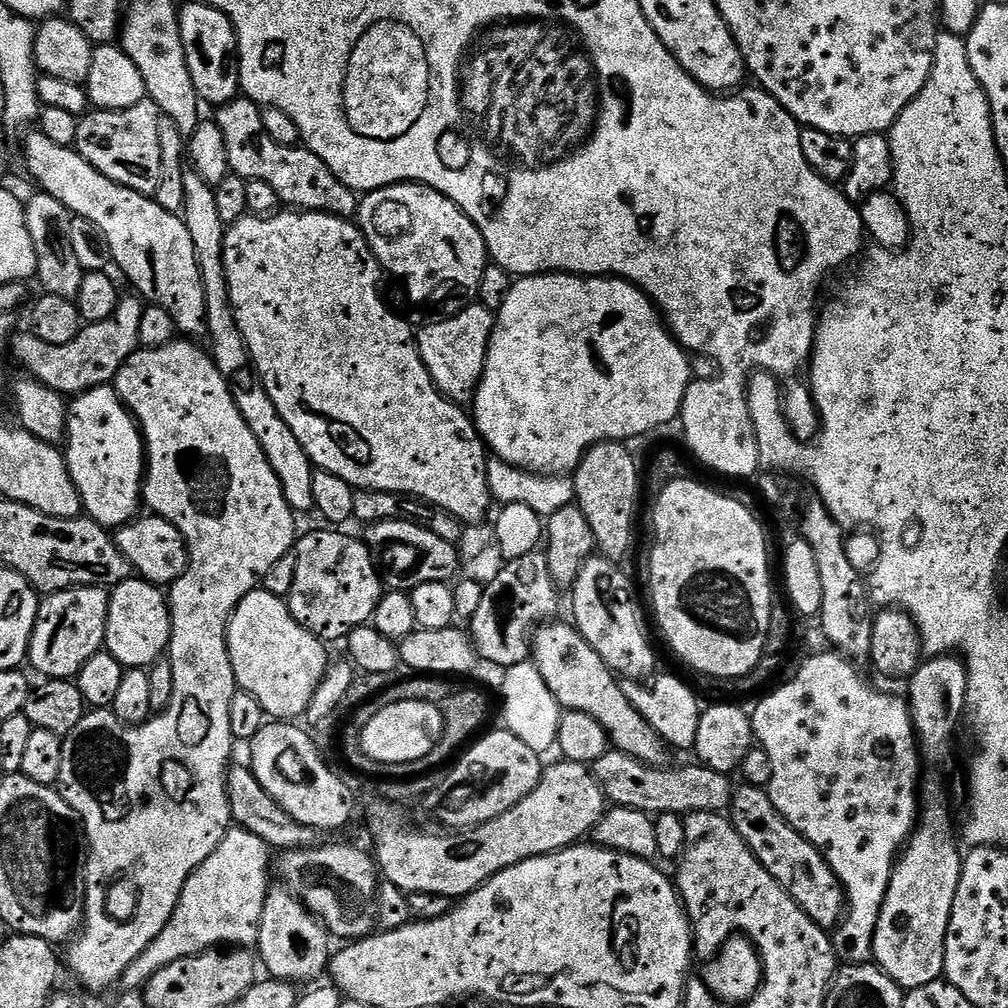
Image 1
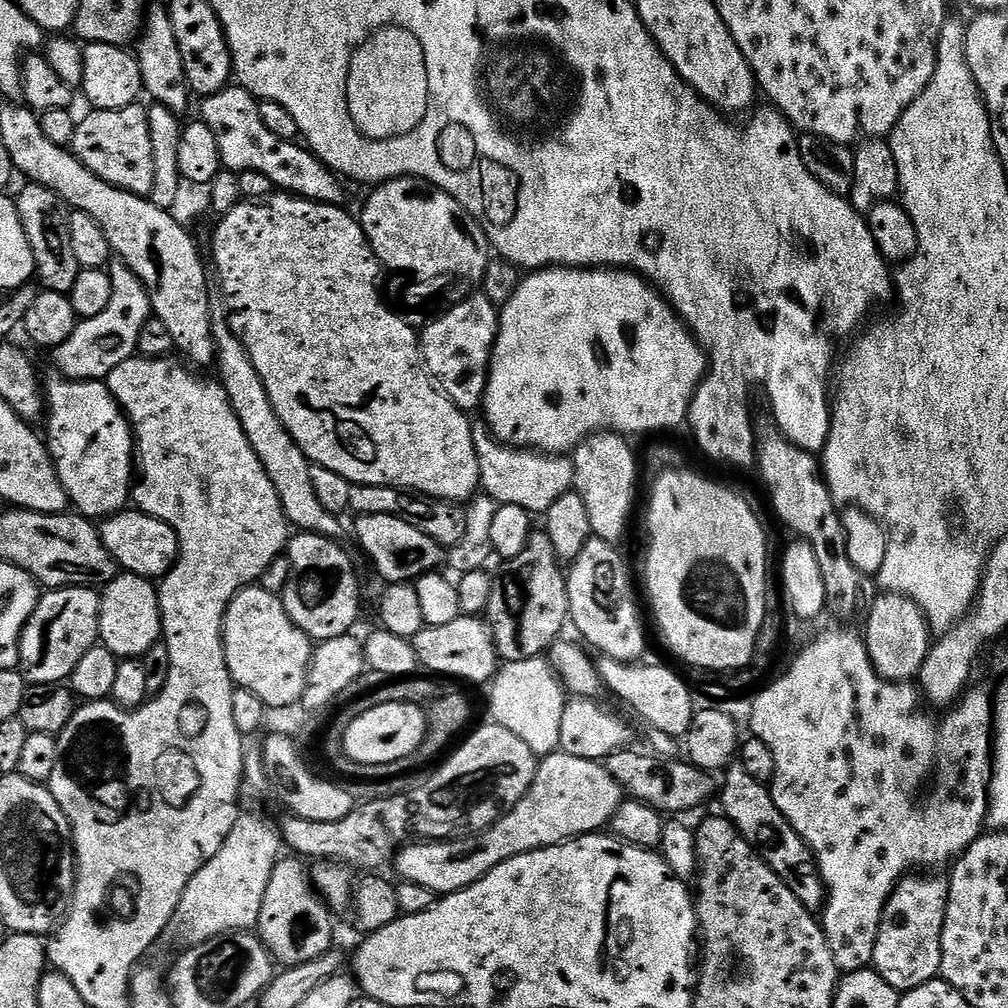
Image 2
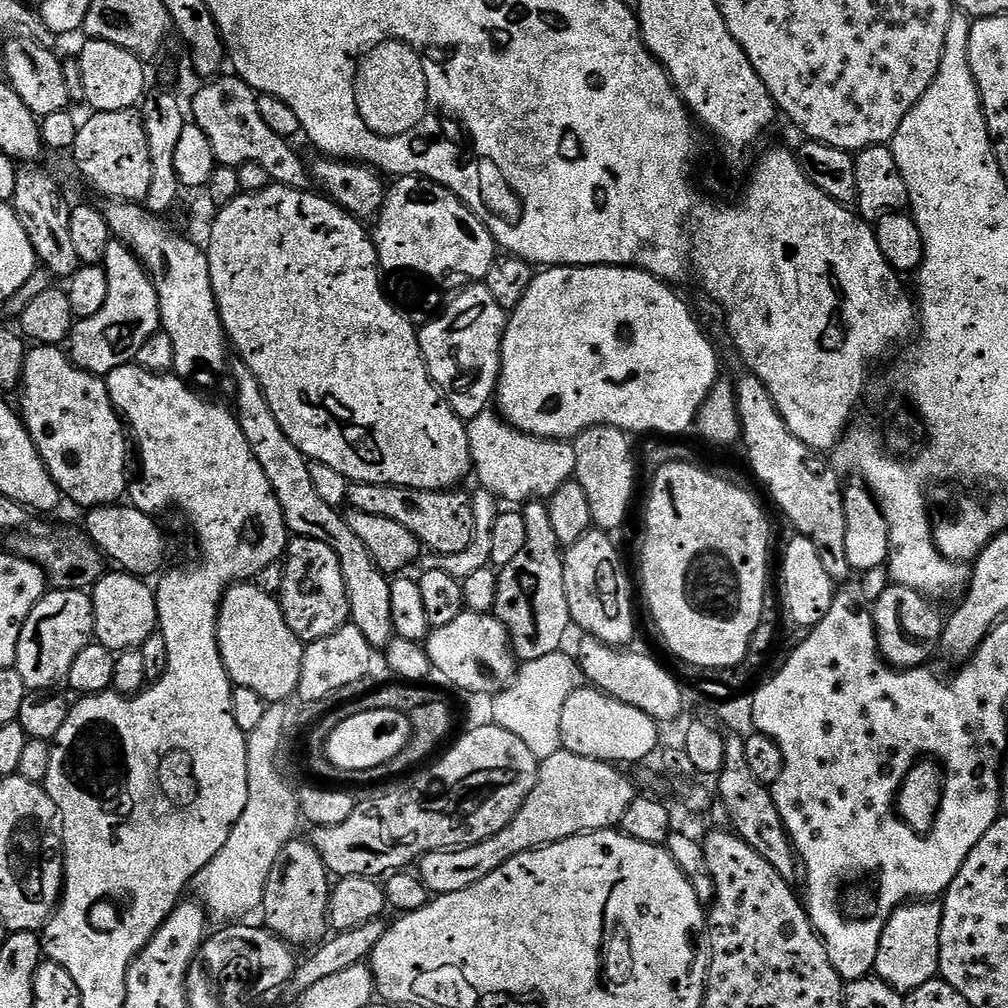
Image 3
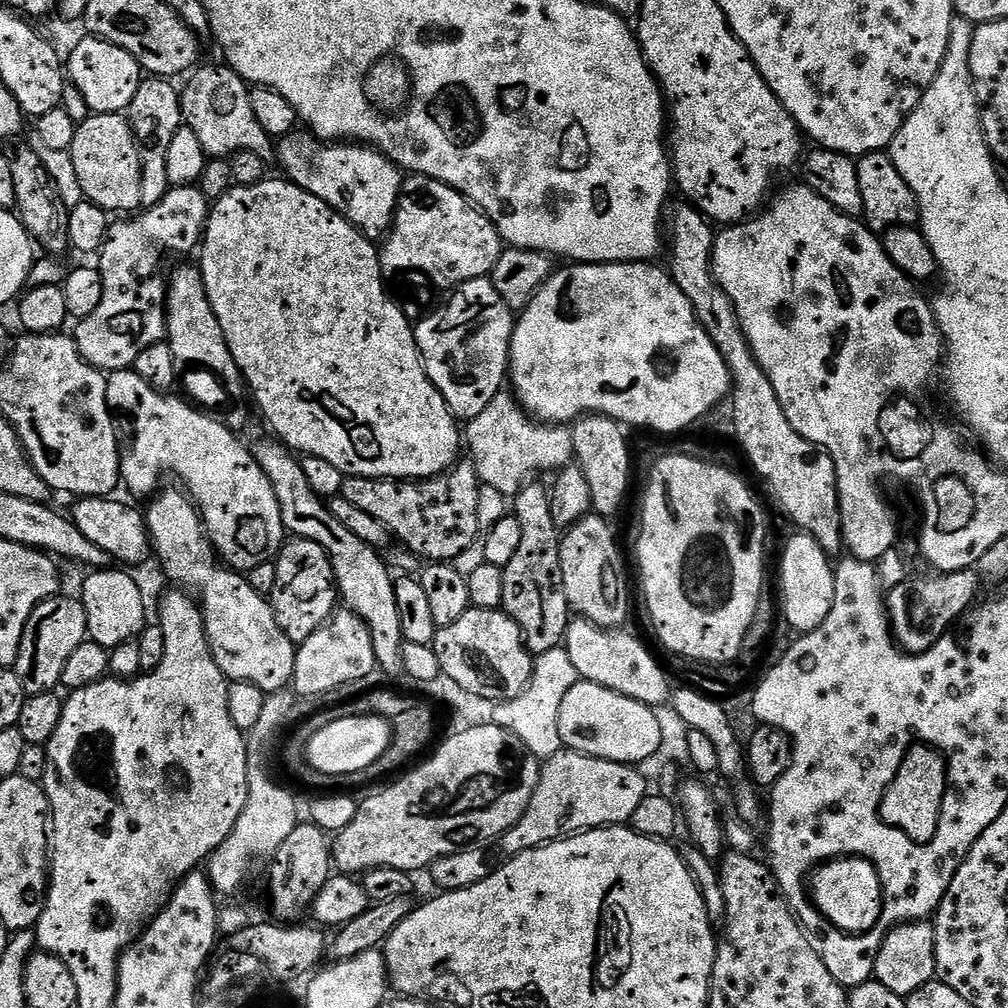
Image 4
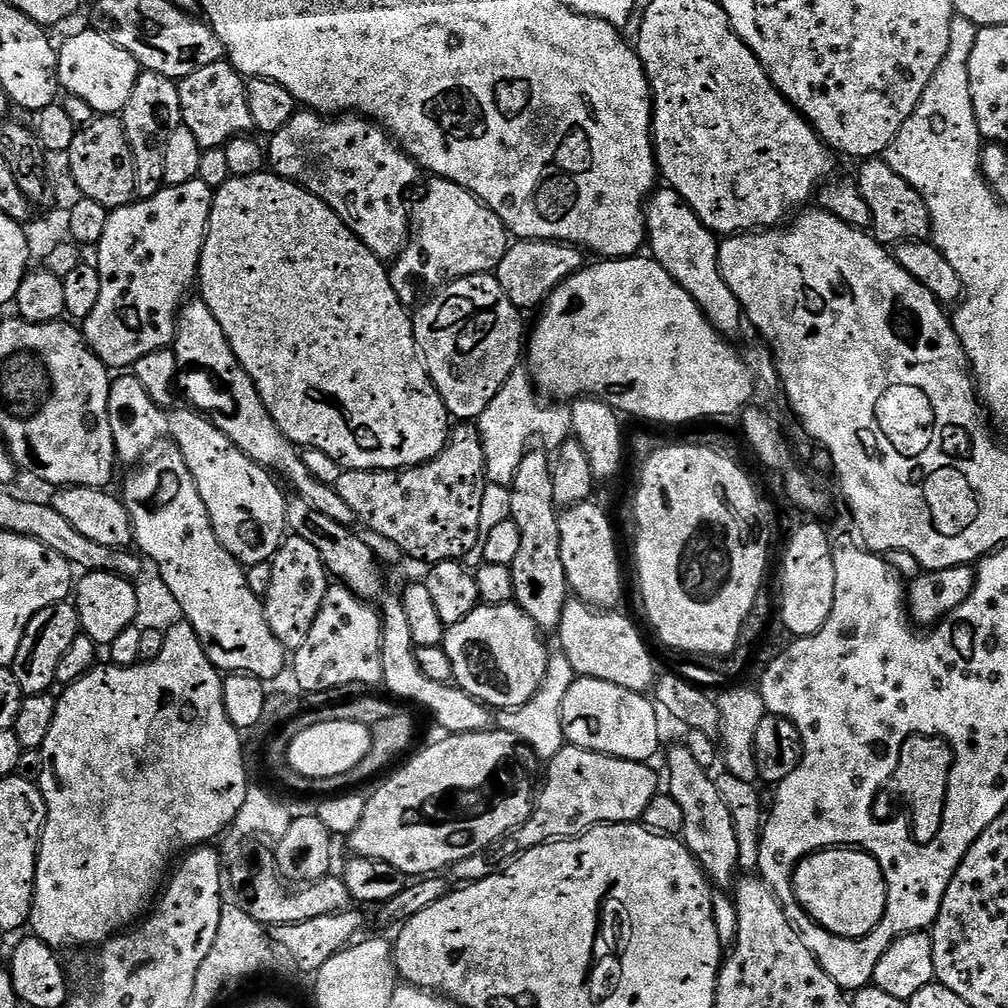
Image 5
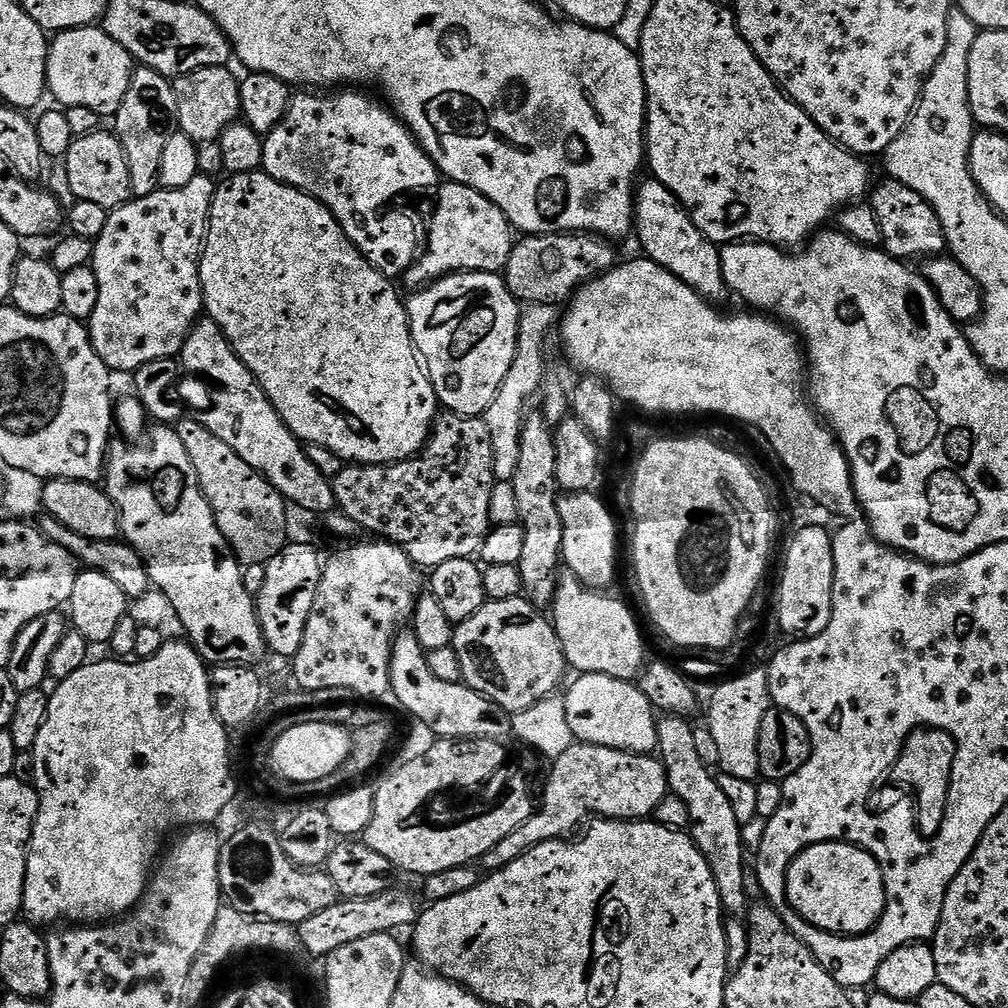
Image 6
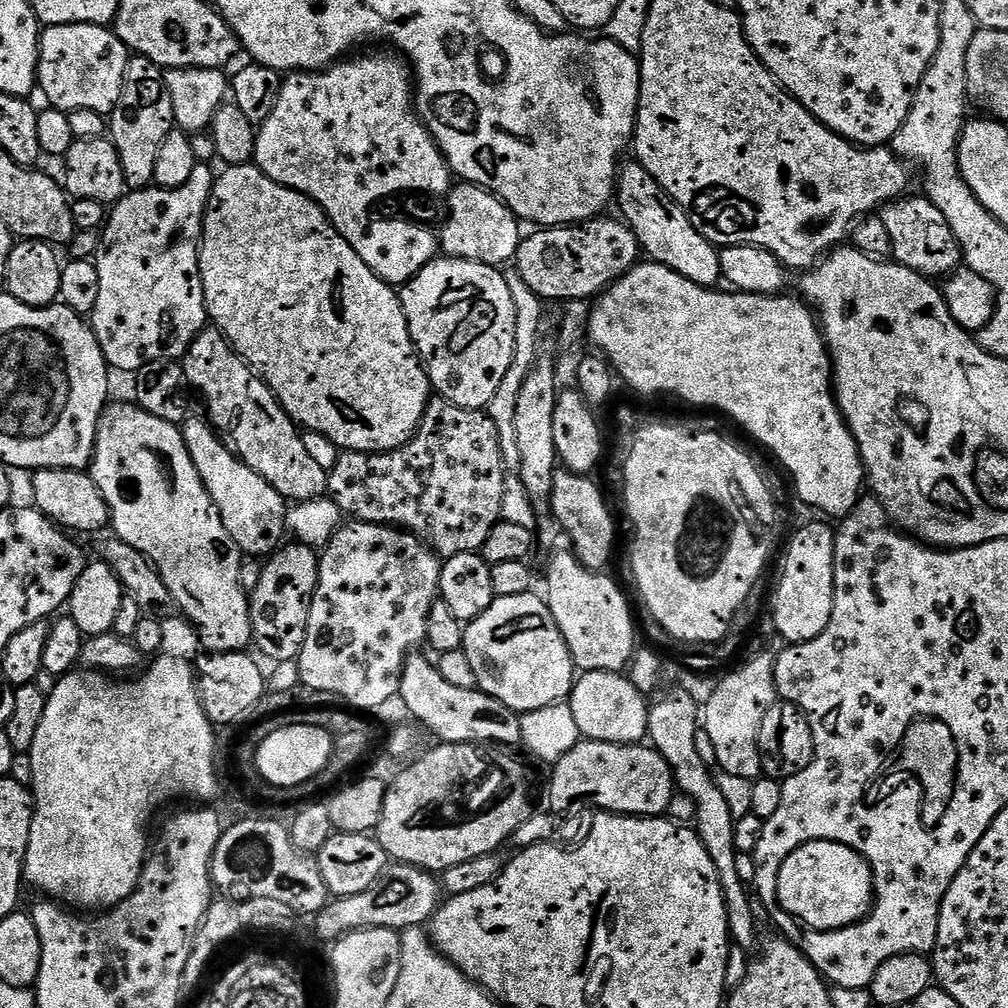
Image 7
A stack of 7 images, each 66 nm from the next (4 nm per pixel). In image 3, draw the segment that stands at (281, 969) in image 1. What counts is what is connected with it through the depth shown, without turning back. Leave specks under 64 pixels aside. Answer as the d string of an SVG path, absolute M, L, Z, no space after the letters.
M293 838L282 846L266 878L262 905L263 927L284 940L286 944L312 944L316 946L329 935L328 898L330 895L330 873L322 862L318 850L314 850L311 839Z

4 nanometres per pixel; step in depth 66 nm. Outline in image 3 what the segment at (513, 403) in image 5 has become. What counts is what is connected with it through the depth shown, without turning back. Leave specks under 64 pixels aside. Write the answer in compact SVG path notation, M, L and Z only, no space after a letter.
M489 410L467 421L474 480L492 496L523 506L540 502L554 494L558 486L576 475L576 446L567 440L547 440L527 436L507 423L499 411Z

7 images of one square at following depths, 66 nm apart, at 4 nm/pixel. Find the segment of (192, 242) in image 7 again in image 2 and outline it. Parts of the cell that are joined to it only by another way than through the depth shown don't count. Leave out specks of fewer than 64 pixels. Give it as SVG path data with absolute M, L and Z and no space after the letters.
M119 262L107 269L110 286L114 286L114 294L110 294L110 303L102 314L89 320L80 320L74 334L62 346L54 349L56 368L61 377L69 380L103 381L122 362L133 359L137 355L138 336L142 328L152 316L152 303L144 284L129 268Z

